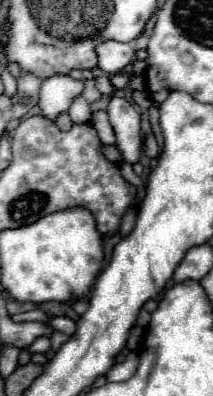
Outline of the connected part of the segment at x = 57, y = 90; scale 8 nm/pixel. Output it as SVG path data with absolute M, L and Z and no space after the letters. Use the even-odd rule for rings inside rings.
M52 74L46 80L42 80L40 86L40 110L42 116L48 120L56 120L60 114L68 112L72 102L82 94L84 90L84 82L74 80L70 76L62 76L62 74Z

